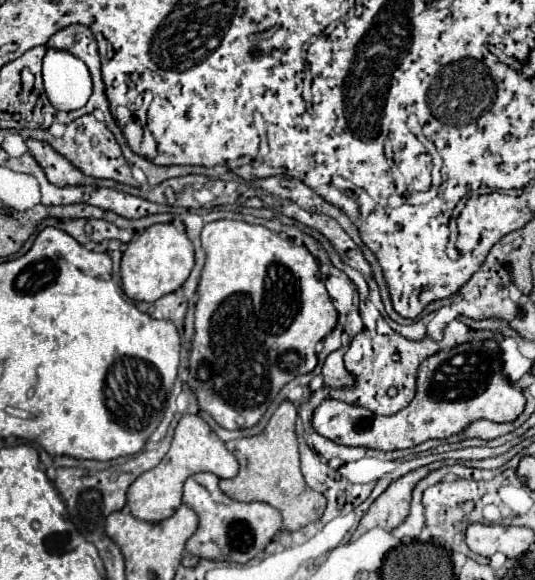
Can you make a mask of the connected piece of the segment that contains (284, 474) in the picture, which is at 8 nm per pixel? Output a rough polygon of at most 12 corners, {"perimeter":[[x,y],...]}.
{"perimeter":[[283,402],[253,438],[227,442],[237,502],[267,502],[295,532],[325,512],[299,468],[297,410]]}

